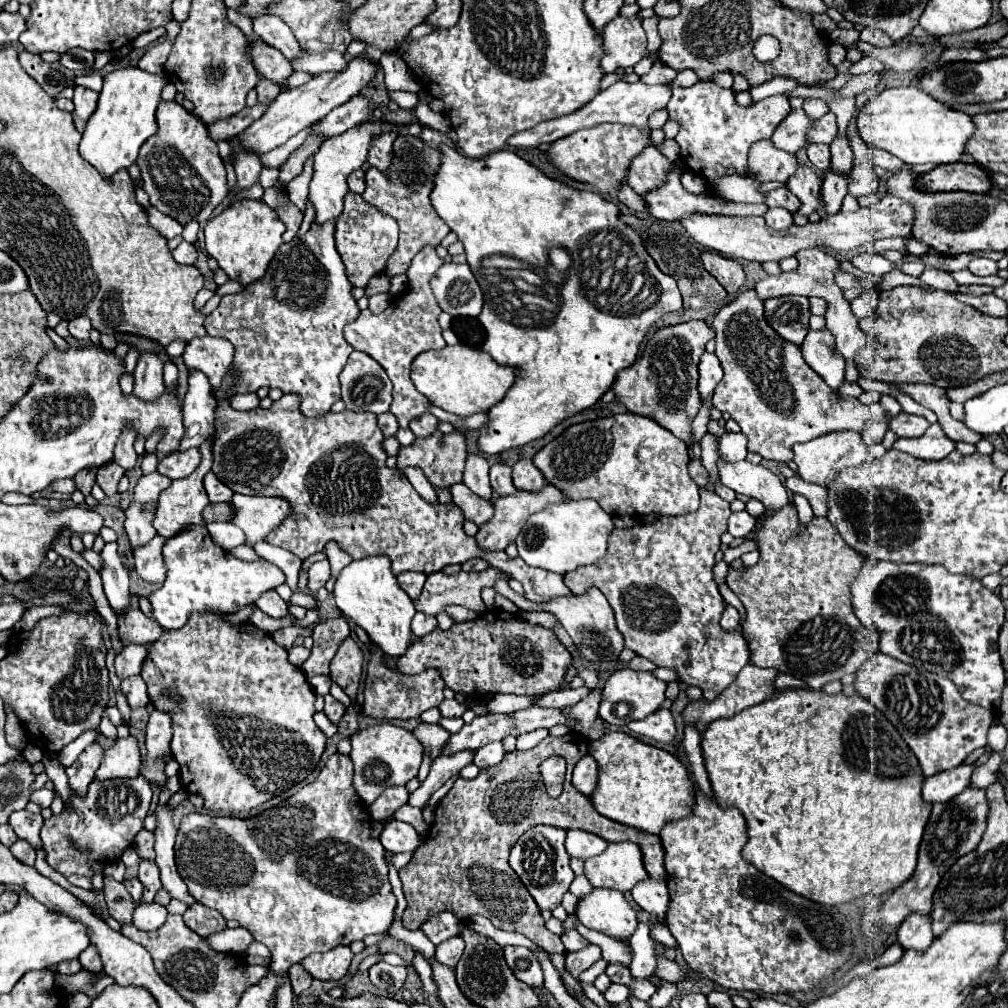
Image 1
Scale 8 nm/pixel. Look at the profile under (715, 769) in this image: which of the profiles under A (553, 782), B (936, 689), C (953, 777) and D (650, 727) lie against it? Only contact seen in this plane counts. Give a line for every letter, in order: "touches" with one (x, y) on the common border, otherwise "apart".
A: apart
B: touches (897, 732)
C: touches (922, 796)
D: apart

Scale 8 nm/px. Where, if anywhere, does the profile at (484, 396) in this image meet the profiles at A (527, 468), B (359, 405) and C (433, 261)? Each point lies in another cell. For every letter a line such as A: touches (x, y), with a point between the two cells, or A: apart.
A: apart
B: apart
C: touches (410, 372)

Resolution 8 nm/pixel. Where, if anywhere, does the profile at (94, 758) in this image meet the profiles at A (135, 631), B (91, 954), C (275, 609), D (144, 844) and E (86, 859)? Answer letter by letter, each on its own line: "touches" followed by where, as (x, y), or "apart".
A: apart
B: apart
C: apart
D: apart
E: touches (86, 792)

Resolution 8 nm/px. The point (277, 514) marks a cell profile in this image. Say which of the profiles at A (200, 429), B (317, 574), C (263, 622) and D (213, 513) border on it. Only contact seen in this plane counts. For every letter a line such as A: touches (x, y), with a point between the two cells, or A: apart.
A: apart
B: apart
C: apart
D: touches (232, 510)

